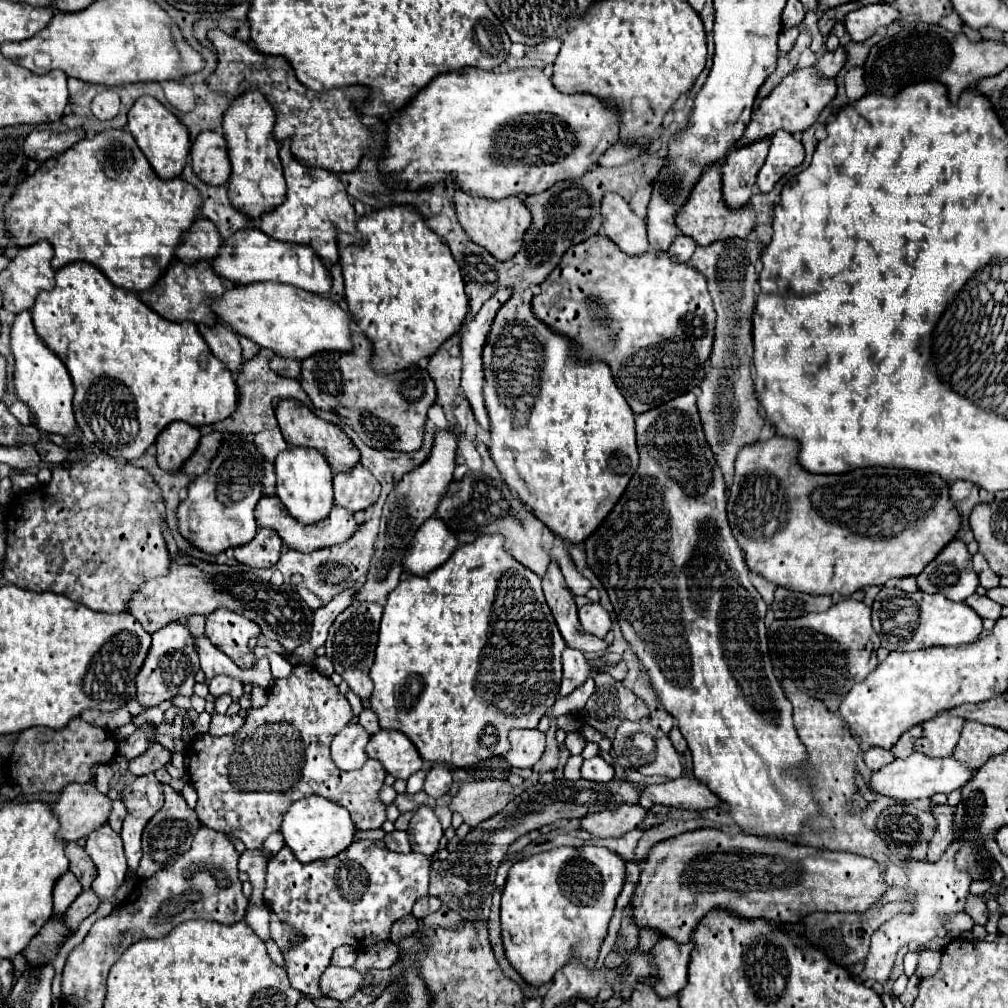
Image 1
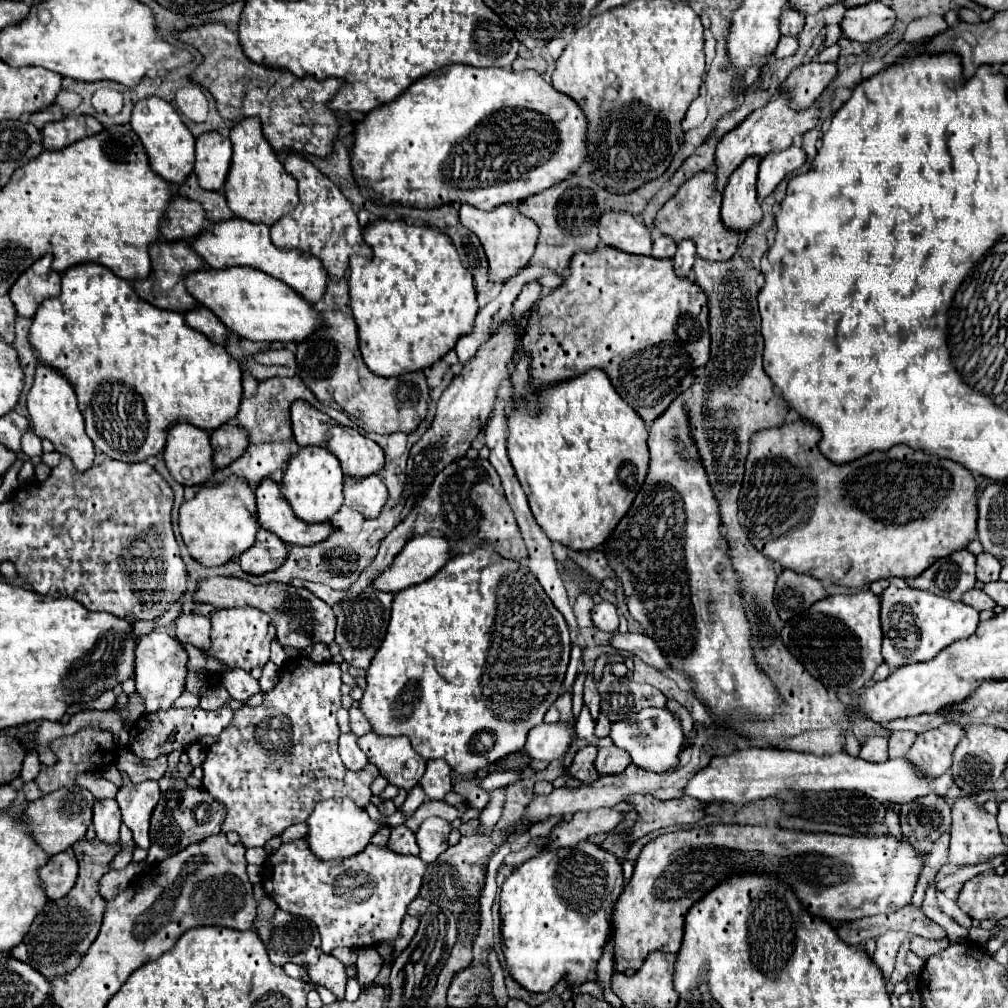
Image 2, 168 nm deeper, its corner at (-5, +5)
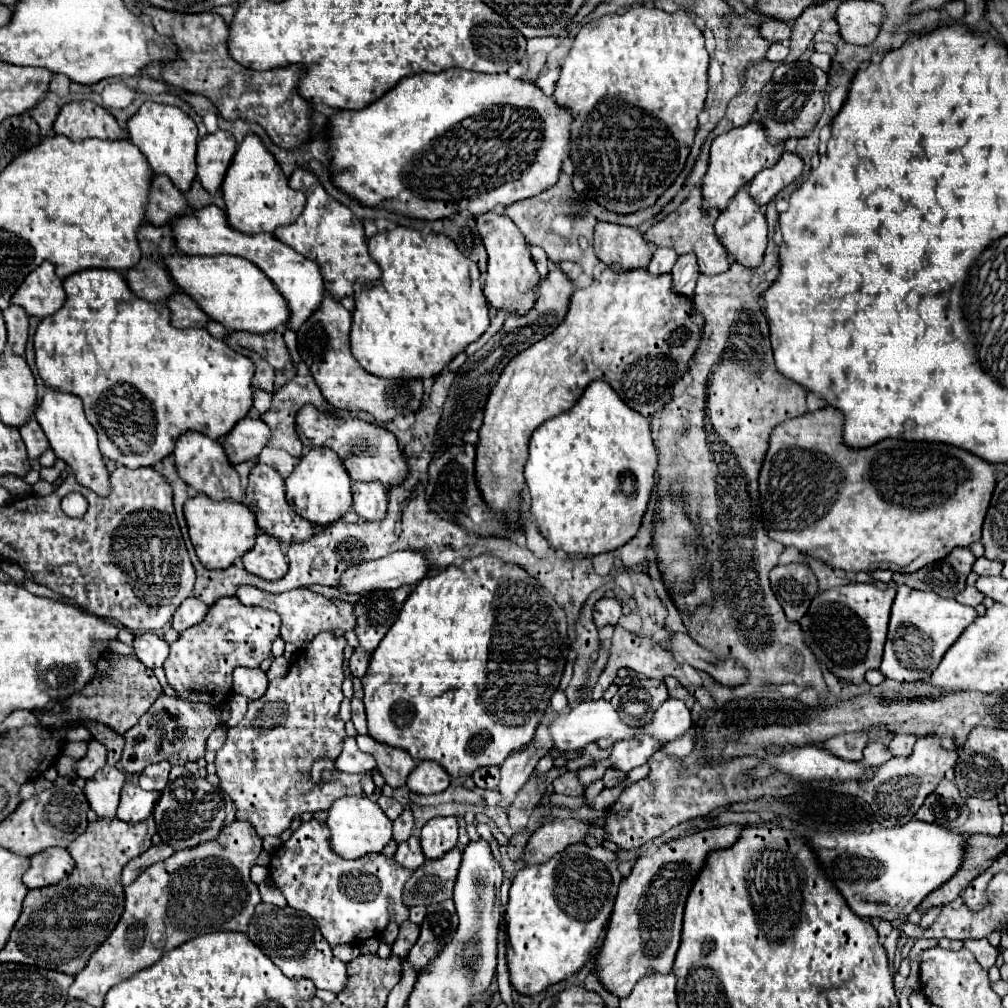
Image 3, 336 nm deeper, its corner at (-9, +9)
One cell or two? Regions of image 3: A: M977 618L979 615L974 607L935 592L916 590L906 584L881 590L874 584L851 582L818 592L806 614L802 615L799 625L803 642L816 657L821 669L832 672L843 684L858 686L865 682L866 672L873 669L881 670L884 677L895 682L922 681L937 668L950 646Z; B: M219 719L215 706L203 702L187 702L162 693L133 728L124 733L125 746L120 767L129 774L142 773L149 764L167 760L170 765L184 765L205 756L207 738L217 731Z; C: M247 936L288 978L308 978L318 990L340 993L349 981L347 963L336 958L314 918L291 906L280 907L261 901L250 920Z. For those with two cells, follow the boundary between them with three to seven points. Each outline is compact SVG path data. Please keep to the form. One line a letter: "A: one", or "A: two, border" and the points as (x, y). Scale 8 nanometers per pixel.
A: two, border (895, 587), (895, 595), (890, 607), (886, 638), (879, 668)
B: one
C: one

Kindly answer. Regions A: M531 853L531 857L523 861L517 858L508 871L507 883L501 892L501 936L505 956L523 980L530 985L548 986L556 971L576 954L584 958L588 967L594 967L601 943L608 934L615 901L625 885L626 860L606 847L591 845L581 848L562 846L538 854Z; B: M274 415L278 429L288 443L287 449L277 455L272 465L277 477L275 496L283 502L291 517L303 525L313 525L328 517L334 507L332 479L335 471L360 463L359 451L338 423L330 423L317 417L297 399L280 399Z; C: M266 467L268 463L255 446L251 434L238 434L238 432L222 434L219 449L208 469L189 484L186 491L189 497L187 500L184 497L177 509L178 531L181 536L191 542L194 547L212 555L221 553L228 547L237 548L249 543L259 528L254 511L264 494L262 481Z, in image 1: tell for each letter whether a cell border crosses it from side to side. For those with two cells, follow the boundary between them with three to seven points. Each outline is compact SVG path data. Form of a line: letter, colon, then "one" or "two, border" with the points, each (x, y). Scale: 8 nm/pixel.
A: one
B: two, border (288, 446), (297, 445), (316, 448), (334, 471)
C: one

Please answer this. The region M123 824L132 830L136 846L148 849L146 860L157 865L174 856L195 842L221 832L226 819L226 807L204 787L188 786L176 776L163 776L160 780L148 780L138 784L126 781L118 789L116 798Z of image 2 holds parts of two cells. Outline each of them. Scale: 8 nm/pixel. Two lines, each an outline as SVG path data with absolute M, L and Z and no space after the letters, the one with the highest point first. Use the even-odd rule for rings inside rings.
M174 775L163 776L157 781L161 798L154 807L149 826L151 846L146 860L150 866L165 861L207 836L218 834L227 816L226 807L210 793L206 793L204 787L188 786L185 780Z
M155 780L138 784L126 781L114 798L120 808L123 824L132 830L134 842L141 849L149 849L151 846L151 814L160 798L160 787Z

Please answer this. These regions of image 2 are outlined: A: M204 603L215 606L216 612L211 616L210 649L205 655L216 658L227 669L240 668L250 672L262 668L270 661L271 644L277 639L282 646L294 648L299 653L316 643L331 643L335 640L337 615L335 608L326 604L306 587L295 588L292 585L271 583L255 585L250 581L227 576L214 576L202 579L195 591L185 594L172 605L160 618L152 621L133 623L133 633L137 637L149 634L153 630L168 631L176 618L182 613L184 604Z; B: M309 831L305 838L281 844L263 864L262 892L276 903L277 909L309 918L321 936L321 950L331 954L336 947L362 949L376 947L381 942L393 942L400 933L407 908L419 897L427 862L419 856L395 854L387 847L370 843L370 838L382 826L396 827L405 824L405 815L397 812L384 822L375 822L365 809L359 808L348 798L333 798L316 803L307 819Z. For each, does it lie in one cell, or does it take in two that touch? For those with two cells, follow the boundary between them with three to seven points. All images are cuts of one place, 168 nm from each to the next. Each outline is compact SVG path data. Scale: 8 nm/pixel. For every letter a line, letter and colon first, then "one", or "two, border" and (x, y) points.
A: two, border (216, 609), (242, 605), (250, 605), (260, 609), (269, 616), (275, 625), (277, 638)
B: two, border (307, 837), (306, 844), (309, 849), (325, 860), (349, 857), (371, 843)

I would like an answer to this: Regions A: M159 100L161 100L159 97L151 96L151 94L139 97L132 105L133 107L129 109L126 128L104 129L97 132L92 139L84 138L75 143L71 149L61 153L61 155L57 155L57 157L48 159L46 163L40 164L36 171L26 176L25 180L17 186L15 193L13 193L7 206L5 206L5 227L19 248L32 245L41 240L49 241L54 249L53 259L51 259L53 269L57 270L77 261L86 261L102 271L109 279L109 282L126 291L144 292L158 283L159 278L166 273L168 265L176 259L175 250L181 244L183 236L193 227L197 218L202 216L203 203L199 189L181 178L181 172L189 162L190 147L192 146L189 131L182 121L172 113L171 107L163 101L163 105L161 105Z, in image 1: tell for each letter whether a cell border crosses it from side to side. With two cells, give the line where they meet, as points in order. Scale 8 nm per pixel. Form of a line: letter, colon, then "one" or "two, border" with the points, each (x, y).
A: two, border (125, 129), (130, 132), (151, 168), (161, 178), (180, 176)

